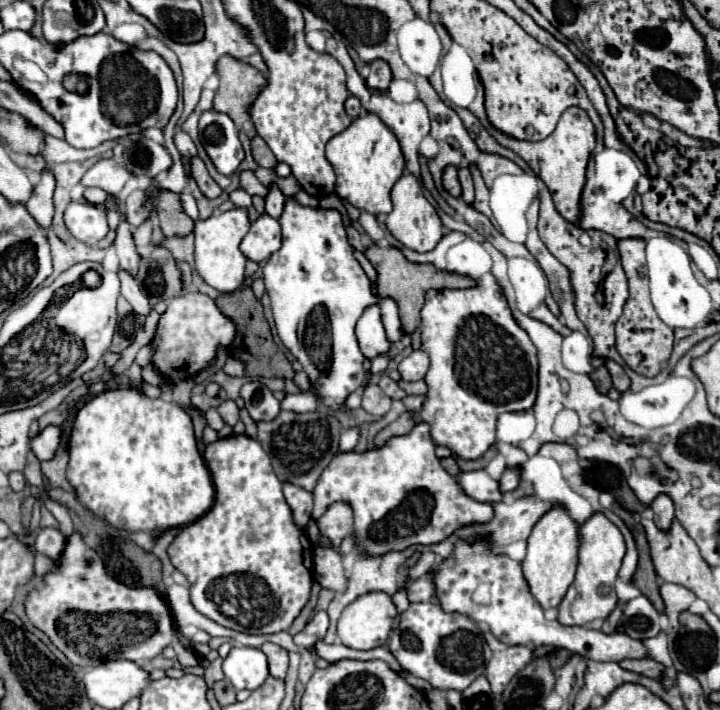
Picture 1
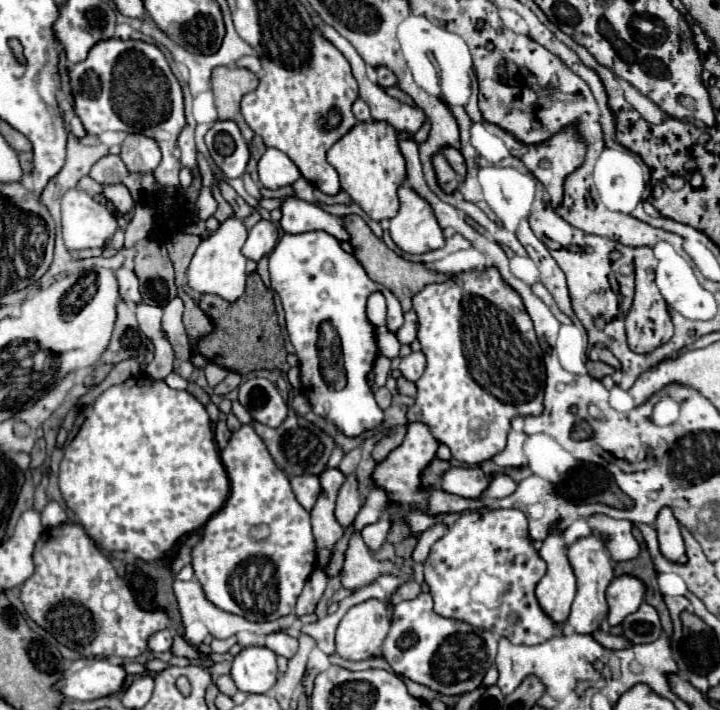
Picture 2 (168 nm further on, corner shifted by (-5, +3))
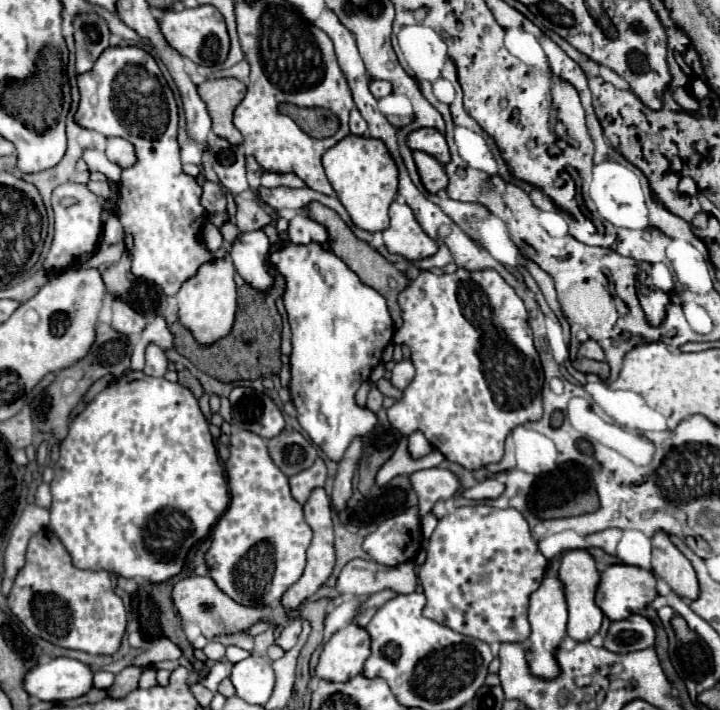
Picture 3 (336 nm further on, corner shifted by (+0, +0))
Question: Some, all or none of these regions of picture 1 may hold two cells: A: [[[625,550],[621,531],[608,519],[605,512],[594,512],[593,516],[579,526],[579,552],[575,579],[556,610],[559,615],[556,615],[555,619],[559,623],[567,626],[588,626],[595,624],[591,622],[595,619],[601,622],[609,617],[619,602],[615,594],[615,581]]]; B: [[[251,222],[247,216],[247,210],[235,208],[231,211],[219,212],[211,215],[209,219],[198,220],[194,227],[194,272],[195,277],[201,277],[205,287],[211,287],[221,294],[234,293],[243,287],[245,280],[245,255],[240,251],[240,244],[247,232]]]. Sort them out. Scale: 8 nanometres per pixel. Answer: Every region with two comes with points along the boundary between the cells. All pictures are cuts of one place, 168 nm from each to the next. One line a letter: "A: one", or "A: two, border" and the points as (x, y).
A: one
B: one

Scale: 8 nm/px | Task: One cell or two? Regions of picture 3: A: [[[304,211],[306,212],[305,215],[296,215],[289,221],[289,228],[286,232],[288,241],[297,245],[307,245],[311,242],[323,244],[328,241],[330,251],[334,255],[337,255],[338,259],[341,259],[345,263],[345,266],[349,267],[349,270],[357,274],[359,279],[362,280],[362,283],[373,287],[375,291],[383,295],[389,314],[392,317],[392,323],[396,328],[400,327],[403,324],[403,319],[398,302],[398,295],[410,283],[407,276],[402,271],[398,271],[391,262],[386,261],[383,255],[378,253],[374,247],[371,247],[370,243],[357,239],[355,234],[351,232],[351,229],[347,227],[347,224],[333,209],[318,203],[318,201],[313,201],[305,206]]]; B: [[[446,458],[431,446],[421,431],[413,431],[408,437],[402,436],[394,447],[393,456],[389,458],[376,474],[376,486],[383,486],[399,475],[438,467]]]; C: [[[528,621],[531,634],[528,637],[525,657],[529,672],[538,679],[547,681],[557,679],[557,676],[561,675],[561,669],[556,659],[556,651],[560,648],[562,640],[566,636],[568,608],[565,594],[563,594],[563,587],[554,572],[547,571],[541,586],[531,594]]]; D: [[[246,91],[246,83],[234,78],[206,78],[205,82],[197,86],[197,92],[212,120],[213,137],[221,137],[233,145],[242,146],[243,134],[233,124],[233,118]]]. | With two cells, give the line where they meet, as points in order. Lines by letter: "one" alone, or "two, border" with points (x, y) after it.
A: two, border (305, 214), (316, 220), (326, 230), (328, 240)
B: two, border (407, 437), (407, 450), (413, 457), (423, 456), (434, 450)
C: one
D: one

